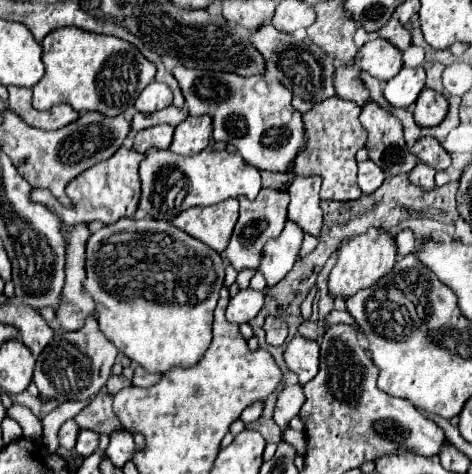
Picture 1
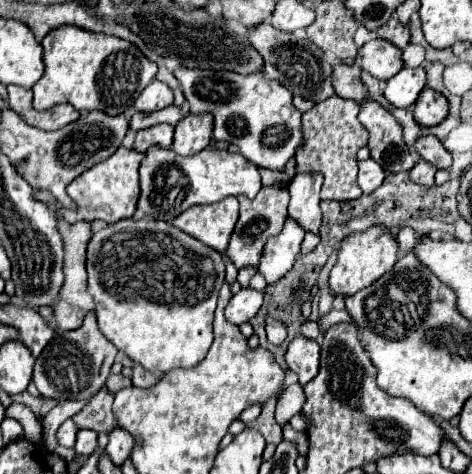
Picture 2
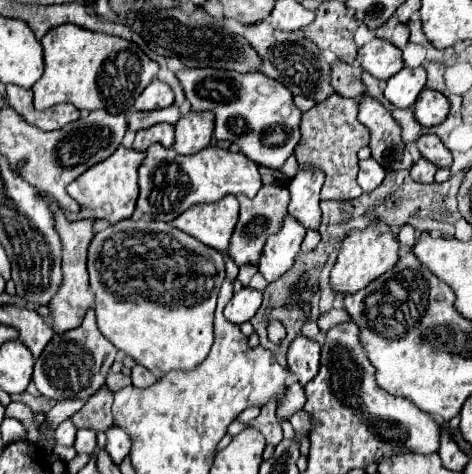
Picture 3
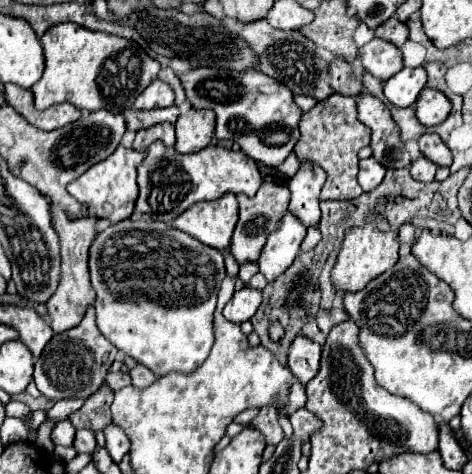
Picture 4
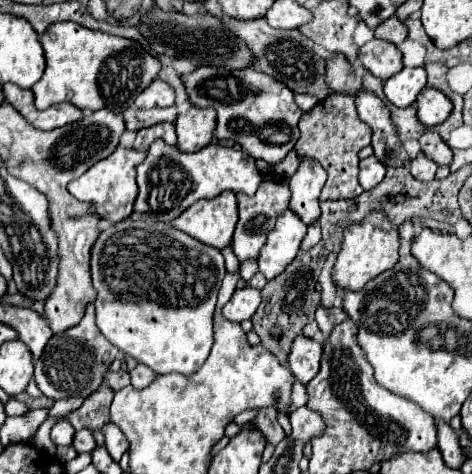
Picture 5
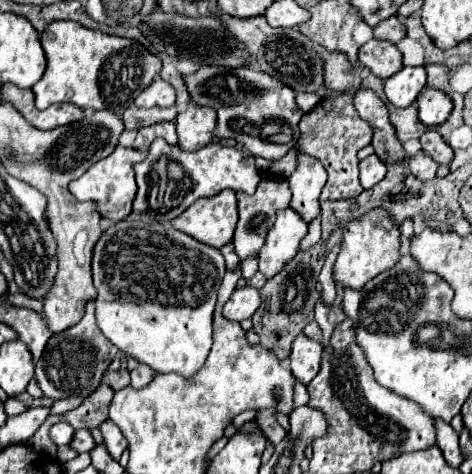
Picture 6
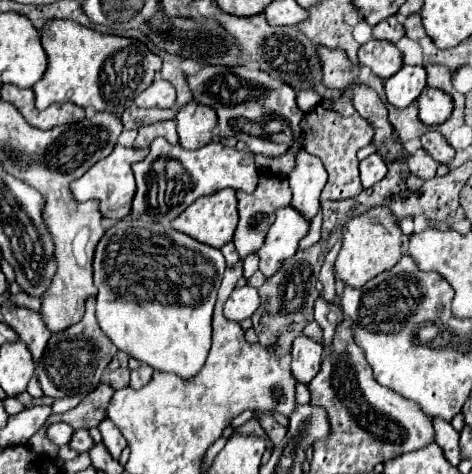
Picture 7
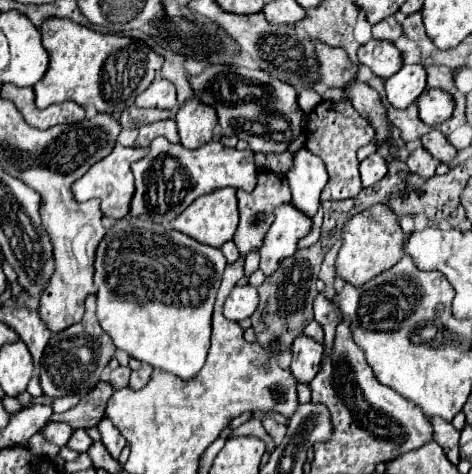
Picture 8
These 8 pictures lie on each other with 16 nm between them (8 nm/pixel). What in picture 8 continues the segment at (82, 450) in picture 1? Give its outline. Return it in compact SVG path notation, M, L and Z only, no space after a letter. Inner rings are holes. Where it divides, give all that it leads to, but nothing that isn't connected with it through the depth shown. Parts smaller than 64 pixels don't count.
M76 430L72 434L72 440L68 442L68 448L76 450L76 452L86 452L90 446L92 446L92 438L88 436L86 430Z

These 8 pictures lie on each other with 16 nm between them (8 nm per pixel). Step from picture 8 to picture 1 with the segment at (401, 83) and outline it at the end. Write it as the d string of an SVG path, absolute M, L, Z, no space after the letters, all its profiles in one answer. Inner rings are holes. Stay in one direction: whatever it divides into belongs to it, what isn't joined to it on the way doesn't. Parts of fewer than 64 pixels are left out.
M422 66L402 68L392 80L386 82L384 98L394 108L408 108L410 104L416 102L420 90L424 88L424 82L426 82L426 72Z

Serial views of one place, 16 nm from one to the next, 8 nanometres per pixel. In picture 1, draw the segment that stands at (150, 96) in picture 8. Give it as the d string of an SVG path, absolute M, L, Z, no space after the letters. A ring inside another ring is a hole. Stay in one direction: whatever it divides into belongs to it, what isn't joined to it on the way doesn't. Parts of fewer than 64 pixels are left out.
M152 82L152 84L148 84L148 86L144 88L144 92L136 98L134 108L136 108L138 112L148 114L148 112L162 110L162 108L166 108L166 106L170 106L170 104L172 104L172 92L170 92L170 88L164 86L164 84L160 84L160 82Z

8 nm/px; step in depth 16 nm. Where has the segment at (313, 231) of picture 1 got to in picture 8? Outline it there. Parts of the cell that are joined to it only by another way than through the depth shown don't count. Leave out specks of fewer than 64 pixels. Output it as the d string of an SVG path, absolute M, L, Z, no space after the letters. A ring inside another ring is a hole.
M302 148L298 150L294 168L286 174L286 178L292 190L292 206L308 218L314 218L320 206L320 192L328 180L322 160Z

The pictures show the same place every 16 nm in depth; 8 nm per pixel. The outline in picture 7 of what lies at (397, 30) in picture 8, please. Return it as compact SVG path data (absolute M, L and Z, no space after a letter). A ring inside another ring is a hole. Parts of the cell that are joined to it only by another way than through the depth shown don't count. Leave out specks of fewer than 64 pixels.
M390 16L374 26L374 38L388 40L388 42L396 44L402 36L404 36L404 26L396 20L396 16Z

